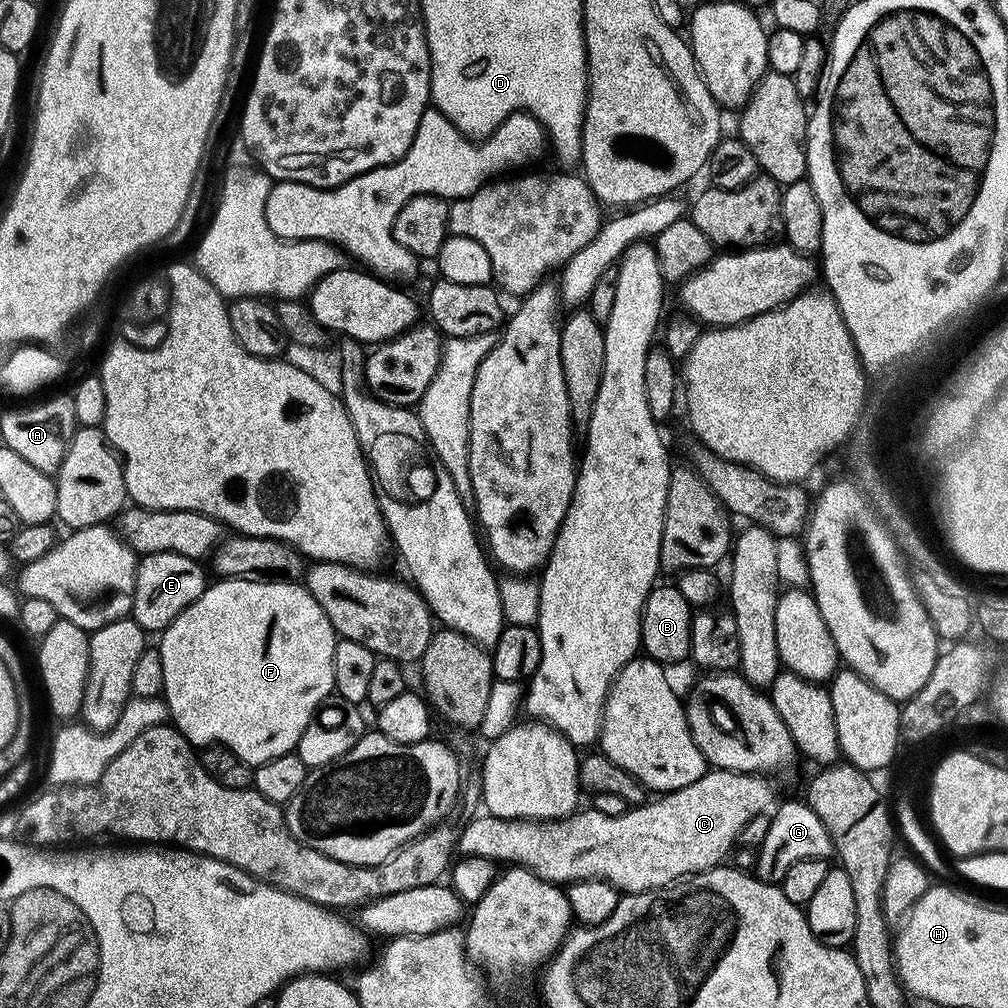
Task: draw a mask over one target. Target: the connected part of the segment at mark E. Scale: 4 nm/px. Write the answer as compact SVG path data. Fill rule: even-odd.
M149 552L141 555L136 565L131 619L136 620L145 633L163 633L174 622L174 618L182 614L182 610L186 610L203 594L206 587L203 567L205 565L201 561L173 552Z

